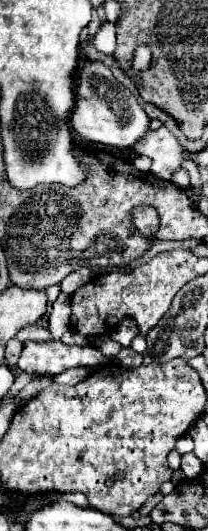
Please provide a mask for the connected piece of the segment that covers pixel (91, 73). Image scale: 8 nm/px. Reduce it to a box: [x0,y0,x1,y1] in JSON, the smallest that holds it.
[71,61,149,149]

